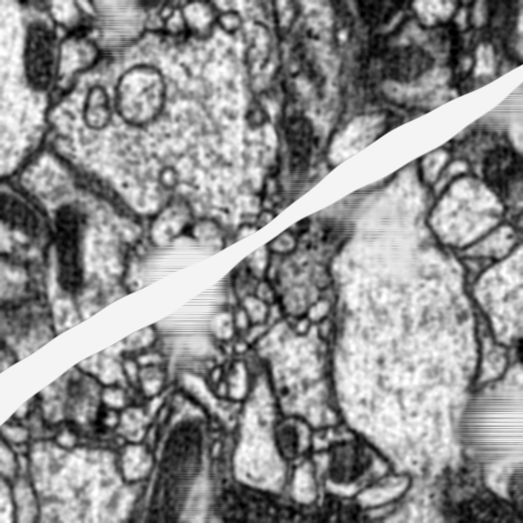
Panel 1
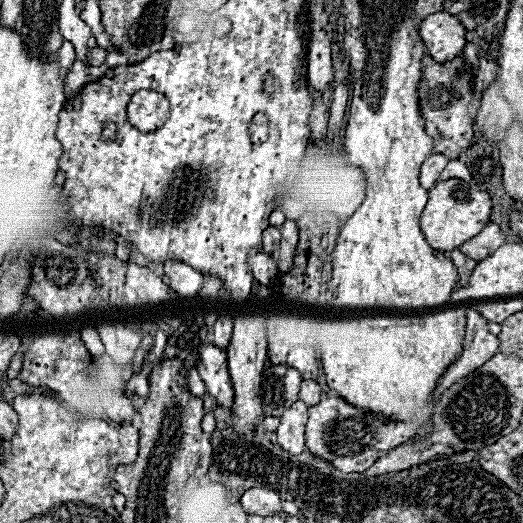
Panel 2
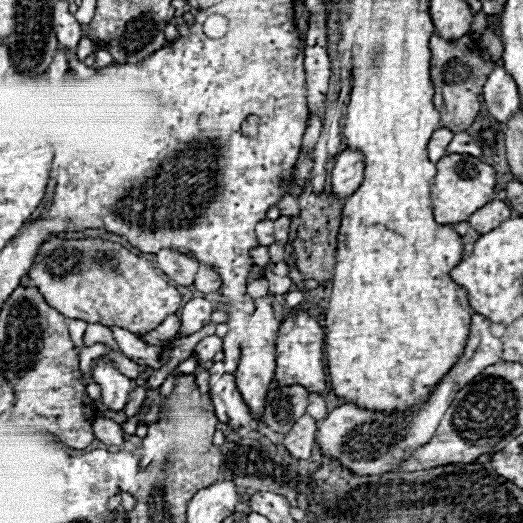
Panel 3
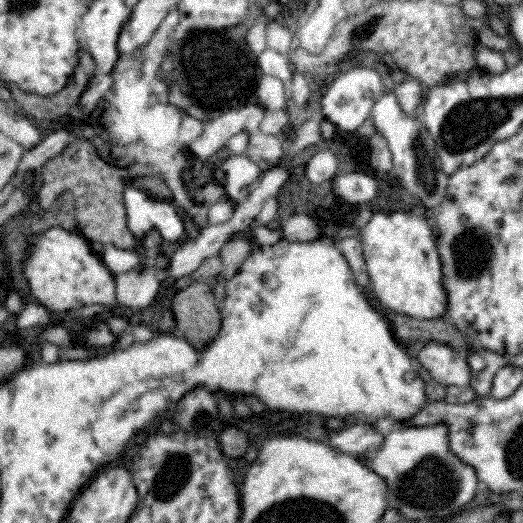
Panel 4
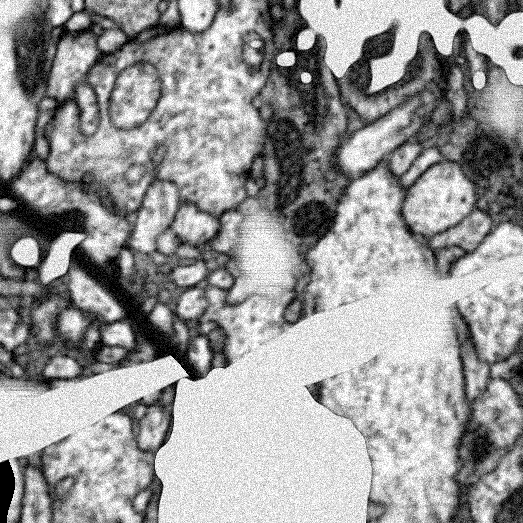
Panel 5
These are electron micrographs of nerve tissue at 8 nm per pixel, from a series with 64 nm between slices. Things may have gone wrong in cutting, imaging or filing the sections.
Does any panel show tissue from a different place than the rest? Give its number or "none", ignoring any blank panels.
4

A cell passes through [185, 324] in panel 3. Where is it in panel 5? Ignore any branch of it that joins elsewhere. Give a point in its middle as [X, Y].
[192, 305]

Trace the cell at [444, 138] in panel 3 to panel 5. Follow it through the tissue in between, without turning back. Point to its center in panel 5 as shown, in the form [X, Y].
[399, 161]

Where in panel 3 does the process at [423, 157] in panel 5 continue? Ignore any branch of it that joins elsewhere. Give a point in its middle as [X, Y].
[462, 143]

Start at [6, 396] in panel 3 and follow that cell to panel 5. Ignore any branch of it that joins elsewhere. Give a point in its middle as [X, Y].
[6, 326]

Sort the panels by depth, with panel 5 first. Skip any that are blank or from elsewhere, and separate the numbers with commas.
5, 1, 2, 3

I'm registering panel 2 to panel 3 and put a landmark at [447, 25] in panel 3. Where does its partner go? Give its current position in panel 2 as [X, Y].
[442, 49]

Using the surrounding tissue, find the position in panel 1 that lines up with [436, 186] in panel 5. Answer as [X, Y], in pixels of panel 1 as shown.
[461, 201]

